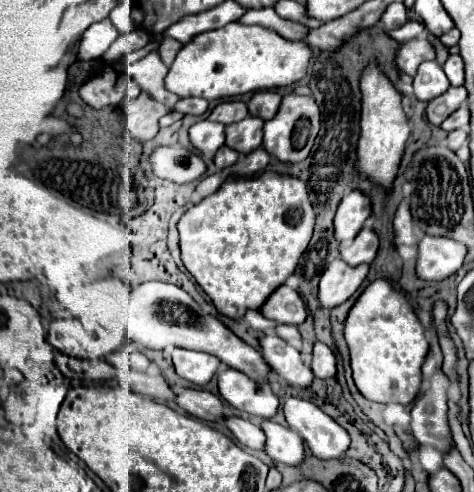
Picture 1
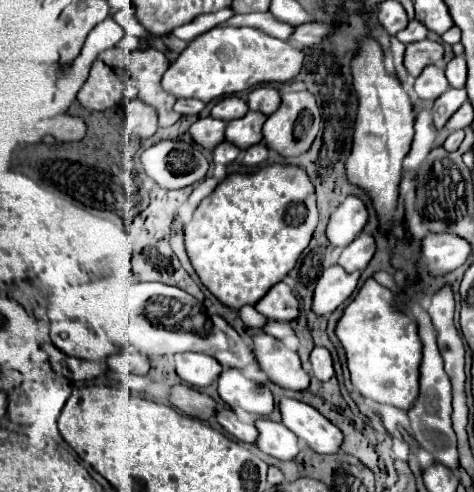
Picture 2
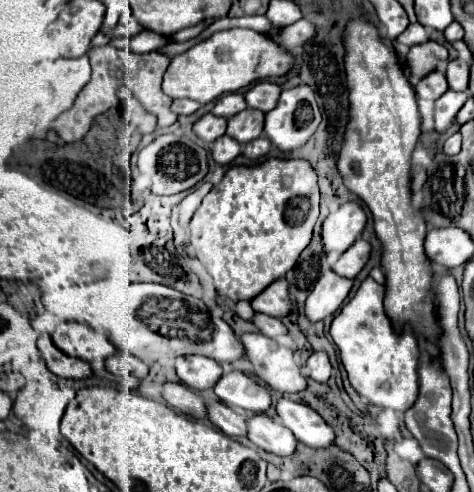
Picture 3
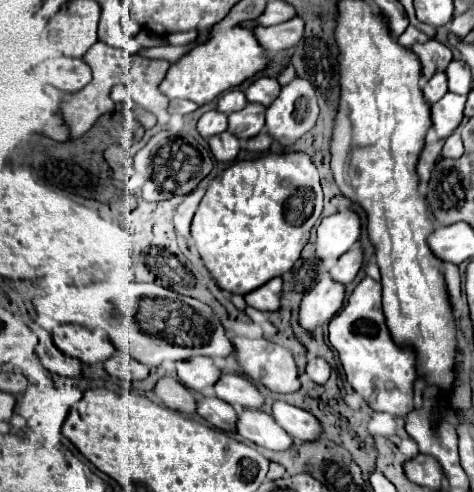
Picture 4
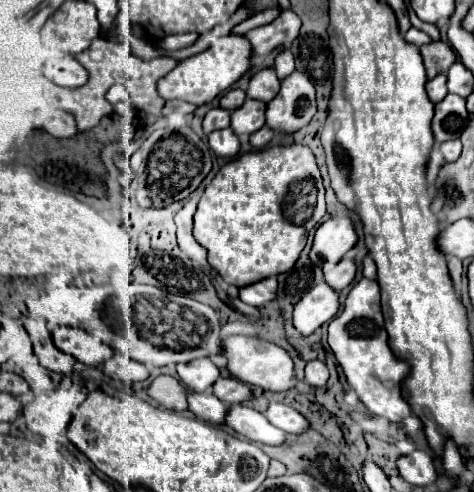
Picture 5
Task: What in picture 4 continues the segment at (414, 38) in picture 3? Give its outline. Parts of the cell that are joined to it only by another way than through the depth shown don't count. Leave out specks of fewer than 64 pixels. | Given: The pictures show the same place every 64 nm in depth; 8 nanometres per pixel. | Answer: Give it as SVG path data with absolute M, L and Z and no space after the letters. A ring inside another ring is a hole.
M410 26L410 28L398 38L398 44L404 46L404 48L410 48L410 46L414 46L416 42L426 42L426 40L428 40L428 36L426 36L424 32L420 32L418 28Z

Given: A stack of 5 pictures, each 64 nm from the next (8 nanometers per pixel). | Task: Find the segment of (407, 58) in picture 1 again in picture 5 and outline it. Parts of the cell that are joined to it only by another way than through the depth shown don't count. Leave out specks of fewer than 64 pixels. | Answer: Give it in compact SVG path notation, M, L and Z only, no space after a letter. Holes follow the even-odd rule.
M440 40L438 42L430 42L426 46L420 46L418 50L420 50L422 58L424 58L428 80L432 80L436 74L448 72L448 68L456 62L454 50L446 42L440 42Z

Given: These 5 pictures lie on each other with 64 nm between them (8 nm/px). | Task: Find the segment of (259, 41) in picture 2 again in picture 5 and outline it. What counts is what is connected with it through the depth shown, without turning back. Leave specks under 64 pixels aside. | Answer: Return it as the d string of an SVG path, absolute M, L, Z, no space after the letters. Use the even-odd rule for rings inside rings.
M228 34L212 42L204 52L194 54L182 62L176 64L172 72L168 72L160 82L158 82L158 92L162 98L172 100L180 98L186 102L192 102L196 106L212 102L218 94L228 90L234 82L244 76L250 66L252 66L252 44L246 40L244 34Z

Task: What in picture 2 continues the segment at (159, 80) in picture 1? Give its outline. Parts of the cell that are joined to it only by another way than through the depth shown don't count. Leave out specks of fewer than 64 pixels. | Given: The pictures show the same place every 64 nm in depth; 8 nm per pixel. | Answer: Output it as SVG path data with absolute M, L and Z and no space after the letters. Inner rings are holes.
M110 48L108 52L102 52L94 64L92 64L92 70L90 70L90 76L88 80L84 82L84 86L78 90L78 100L84 108L90 108L90 110L108 110L108 108L114 108L114 106L120 106L122 104L122 90L124 86L134 86L138 88L138 98L144 100L146 104L154 106L158 110L158 116L160 116L160 126L172 126L174 122L180 120L180 114L174 112L174 102L176 98L168 92L162 90L160 86L160 80L164 76L164 72L168 70L168 60L162 52L154 50L154 48L146 48L146 50L138 50L138 52L122 52L122 50L116 50L116 48Z

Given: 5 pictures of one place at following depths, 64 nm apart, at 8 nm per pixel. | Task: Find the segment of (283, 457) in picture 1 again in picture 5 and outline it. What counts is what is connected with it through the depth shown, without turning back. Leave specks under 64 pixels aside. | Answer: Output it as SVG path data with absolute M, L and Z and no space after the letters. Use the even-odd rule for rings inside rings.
M244 404L230 406L226 424L230 428L234 428L238 434L242 434L244 438L266 444L266 446L282 446L286 440L284 430L272 426L264 414L256 412L250 406L244 406Z

